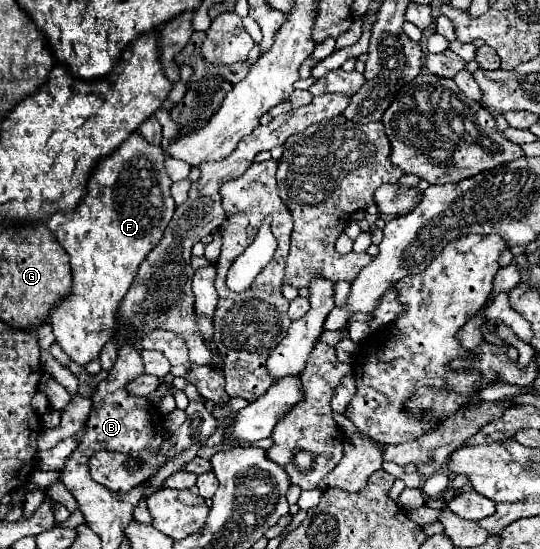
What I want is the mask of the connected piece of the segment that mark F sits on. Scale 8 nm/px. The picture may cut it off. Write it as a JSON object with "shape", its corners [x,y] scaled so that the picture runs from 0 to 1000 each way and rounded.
{"shape":[[[254,239],[243,242],[235,257],[220,264],[220,271],[198,286],[198,293],[183,293],[180,308],[172,308],[161,330],[161,355],[143,373],[139,388],[124,395],[120,388],[102,388],[87,399],[91,421],[102,428],[109,446],[124,457],[135,501],[135,530],[117,548],[117,556],[94,566],[94,596],[102,610],[102,625],[131,650],[135,661],[157,668],[165,658],[180,654],[191,628],[209,617],[217,607],[217,574],[220,574],[220,548],[228,548],[257,479],[269,475],[272,461],[298,439],[320,388],[324,370],[313,352],[317,326],[302,304],[302,271],[291,264],[276,264]]]}

